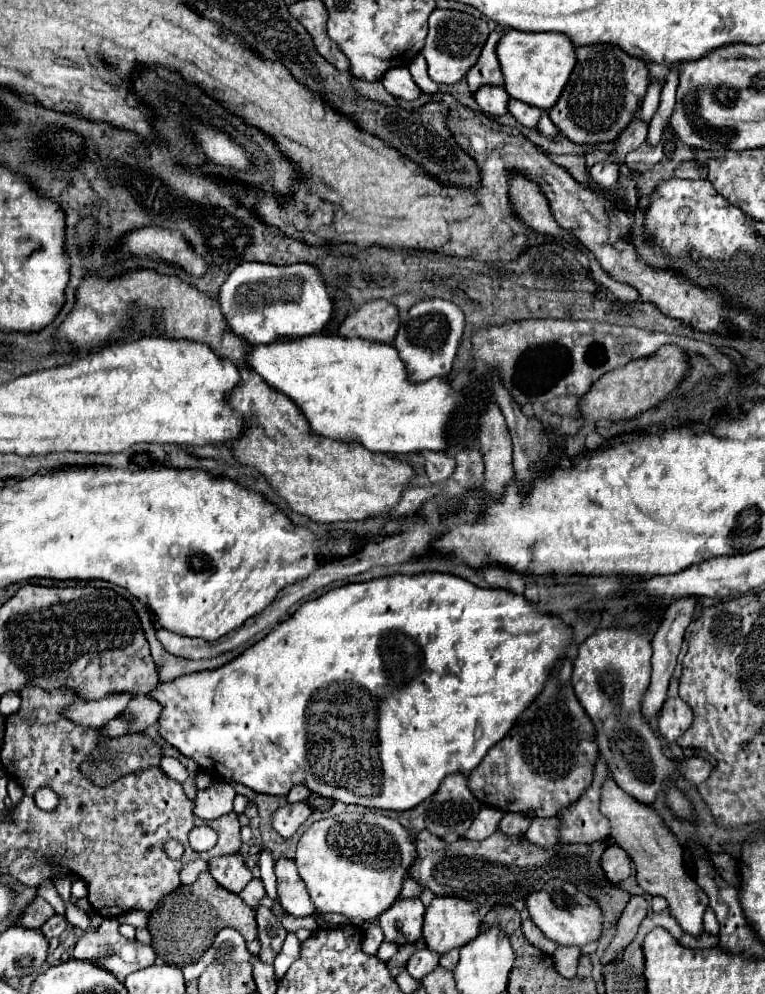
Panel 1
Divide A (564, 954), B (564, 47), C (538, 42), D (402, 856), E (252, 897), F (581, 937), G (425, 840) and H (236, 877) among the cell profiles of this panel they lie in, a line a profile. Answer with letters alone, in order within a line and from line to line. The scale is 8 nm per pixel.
A
B C
D
E
F
G
H

